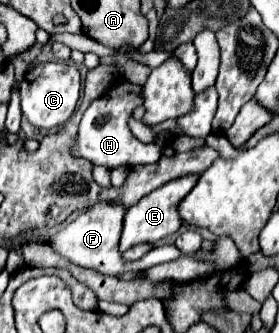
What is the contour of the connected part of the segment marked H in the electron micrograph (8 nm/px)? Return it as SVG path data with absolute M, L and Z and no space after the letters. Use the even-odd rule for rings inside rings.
M117 80L115 86L101 98L97 98L83 114L83 120L79 124L79 134L75 140L75 146L71 148L73 156L89 160L93 166L105 166L105 168L119 168L119 166L143 166L143 164L155 164L161 158L161 146L165 140L169 140L169 132L161 134L161 140L155 144L143 144L139 142L129 126L127 118L133 114L137 106L141 106L143 94L141 86L133 86L127 80Z

